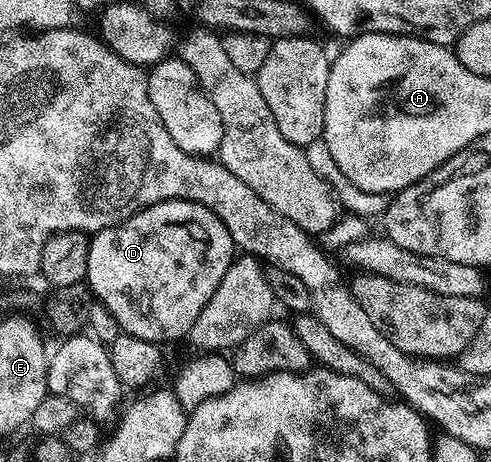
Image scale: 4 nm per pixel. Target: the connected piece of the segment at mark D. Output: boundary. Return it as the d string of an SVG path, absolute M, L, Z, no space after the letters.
M169 198L144 207L125 222L91 235L86 286L91 297L109 310L123 333L165 344L188 335L191 325L218 288L233 259L230 232L226 232L226 224L222 224L210 208L197 202Z

